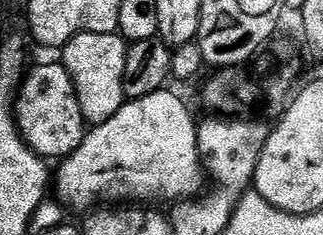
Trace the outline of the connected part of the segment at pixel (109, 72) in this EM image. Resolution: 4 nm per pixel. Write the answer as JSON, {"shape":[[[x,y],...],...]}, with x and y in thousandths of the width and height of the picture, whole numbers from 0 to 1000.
{"shape":[[[368,140],[353,145],[245,145],[229,153],[192,200],[192,277],[229,357],[229,391],[241,409],[241,460],[254,460],[254,494],[276,540],[310,536],[353,477],[365,477],[387,443],[384,379],[378,374],[378,323],[390,306],[390,238],[399,183]]]}

